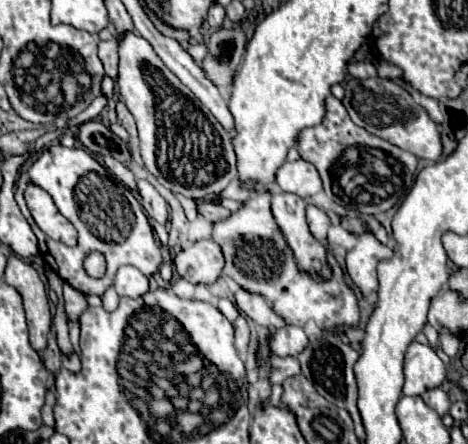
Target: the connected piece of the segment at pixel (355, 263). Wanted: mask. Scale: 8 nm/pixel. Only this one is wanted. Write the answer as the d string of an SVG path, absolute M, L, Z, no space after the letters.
M372 232L356 236L356 246L346 256L346 270L354 284L362 290L364 296L370 296L378 290L378 262L394 254L386 244L382 244Z

